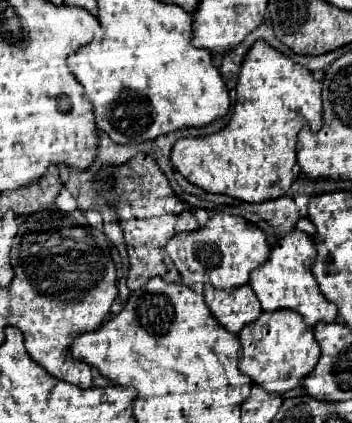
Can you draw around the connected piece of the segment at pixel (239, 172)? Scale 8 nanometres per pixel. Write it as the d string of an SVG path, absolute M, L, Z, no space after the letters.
M258 42L256 46L252 46L252 50L246 54L244 62L242 62L242 70L240 70L240 76L238 76L238 100L236 100L236 106L234 106L234 114L232 114L232 120L228 122L228 126L212 136L204 136L204 138L180 138L174 148L172 148L172 166L194 186L202 188L204 192L210 192L210 194L226 194L226 196L232 196L240 202L266 202L266 200L274 200L274 198L280 198L284 196L292 182L294 182L294 166L296 166L296 136L298 132L304 128L304 126L310 126L312 132L314 130L320 130L320 124L322 124L322 82L314 80L314 76L300 64L294 64L288 56L284 56L282 52L270 48L268 44L264 42Z

